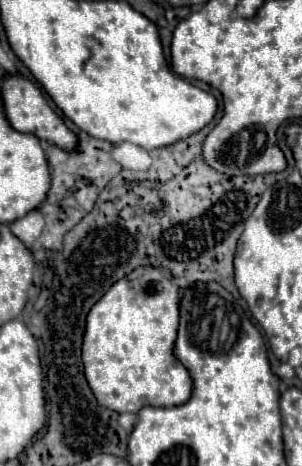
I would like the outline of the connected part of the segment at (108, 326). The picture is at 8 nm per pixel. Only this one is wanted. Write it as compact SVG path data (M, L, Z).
M139 266L127 278L115 282L91 308L83 336L83 364L87 382L101 406L121 414L139 412L143 406L179 406L191 398L193 380L173 354L179 328L179 298L179 286L169 272L153 266Z

